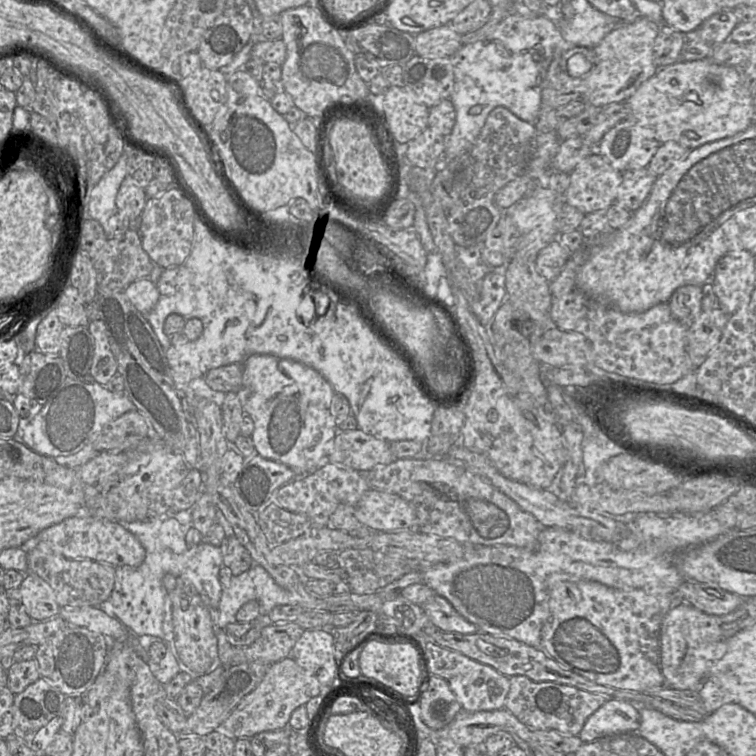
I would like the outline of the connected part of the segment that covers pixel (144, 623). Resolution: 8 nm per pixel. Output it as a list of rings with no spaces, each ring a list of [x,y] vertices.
[[[175,512],[163,518],[148,521],[121,523],[133,533],[146,551],[145,560],[139,566],[115,567],[115,583],[110,597],[99,607],[61,607],[59,616],[70,625],[85,627],[91,631],[103,634],[109,640],[128,642],[133,650],[147,662],[152,674],[162,684],[169,682],[181,670],[174,656],[180,659],[175,644],[166,646],[166,655],[159,663],[147,659],[149,653],[141,646],[137,635],[151,635],[164,639],[163,619],[167,590],[163,585],[163,576],[167,573],[175,577],[188,579],[197,589],[203,603],[212,608],[219,607],[223,586],[219,579],[219,571],[223,566],[224,546],[214,546],[202,541],[189,546],[186,543],[186,533],[191,523],[191,513]]]

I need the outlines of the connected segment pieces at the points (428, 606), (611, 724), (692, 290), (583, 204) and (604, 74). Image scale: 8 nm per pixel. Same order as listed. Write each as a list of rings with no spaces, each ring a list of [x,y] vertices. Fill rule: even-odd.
[[[433,595],[421,606],[433,625],[442,631],[460,634],[480,632],[476,625],[461,616],[447,599],[439,595]]]
[[[610,699],[587,719],[578,737],[587,743],[605,736],[636,733],[640,719],[638,706],[628,701]]]
[[[685,285],[673,293],[668,303],[673,317],[689,327],[702,312],[701,300],[700,286]]]
[[[596,150],[580,162],[569,175],[570,184],[565,192],[564,201],[577,208],[583,214],[606,211],[606,209],[615,202],[622,180],[622,173],[616,170],[610,162],[596,152]]]
[[[638,16],[630,22],[620,22],[599,44],[589,48],[594,53],[594,65],[585,78],[585,98],[582,101],[598,108],[626,102],[659,69],[653,60],[653,46],[658,32],[657,22]]]

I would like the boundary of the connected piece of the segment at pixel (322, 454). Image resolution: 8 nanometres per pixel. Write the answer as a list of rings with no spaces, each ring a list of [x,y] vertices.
[[[253,354],[243,362],[243,387],[249,390],[243,410],[253,420],[254,431],[251,438],[259,455],[290,467],[298,475],[310,474],[327,461],[329,447],[338,432],[334,412],[335,392],[332,385],[318,371],[292,359]]]

